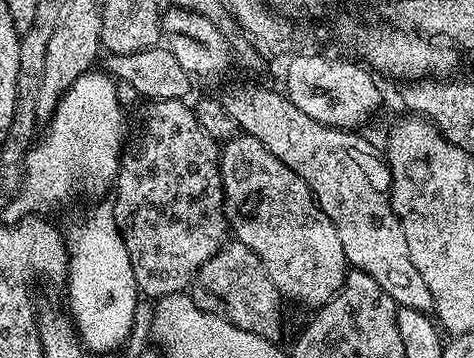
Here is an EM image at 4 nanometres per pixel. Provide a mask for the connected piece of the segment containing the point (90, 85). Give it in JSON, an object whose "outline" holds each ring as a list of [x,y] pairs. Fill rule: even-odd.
{"outline":[[[94,69],[79,77],[71,89],[59,101],[53,118],[48,120],[49,127],[33,143],[25,154],[23,164],[23,187],[30,191],[37,199],[45,203],[61,203],[80,191],[86,191],[89,195],[101,195],[105,190],[114,186],[118,170],[121,166],[125,139],[125,111],[121,108],[121,99],[117,96],[118,84],[104,70]]]}

